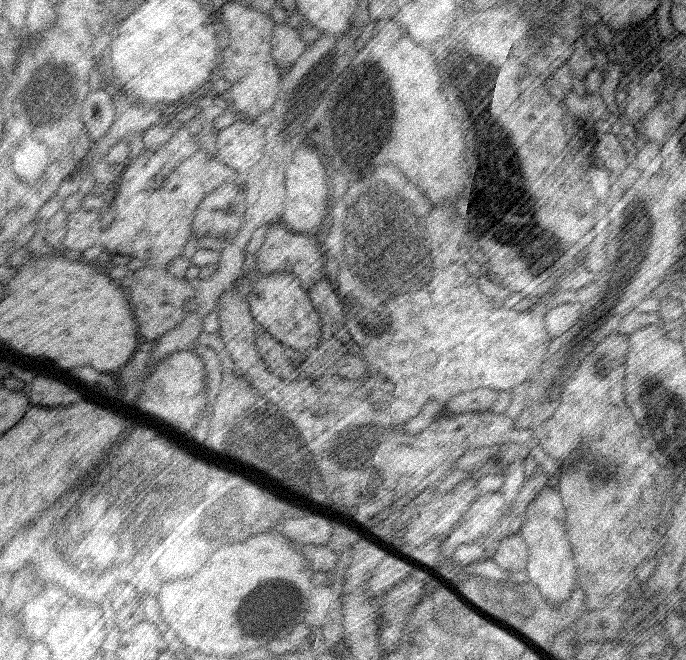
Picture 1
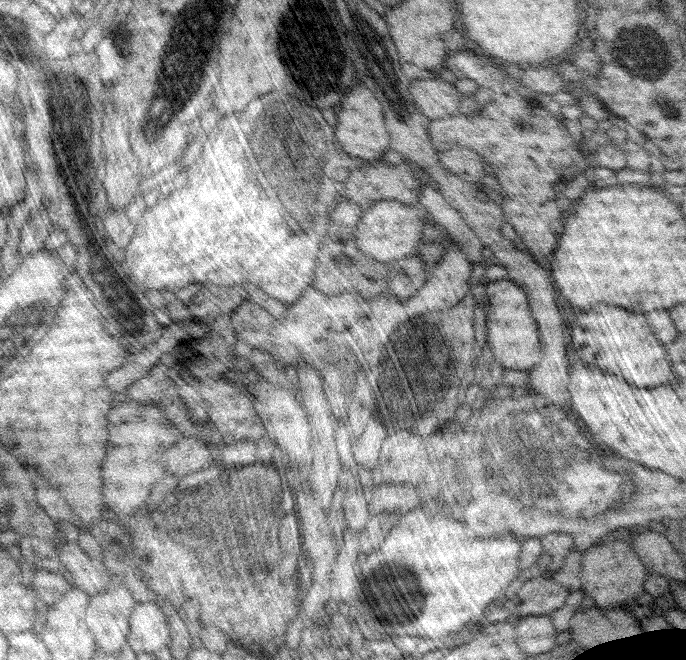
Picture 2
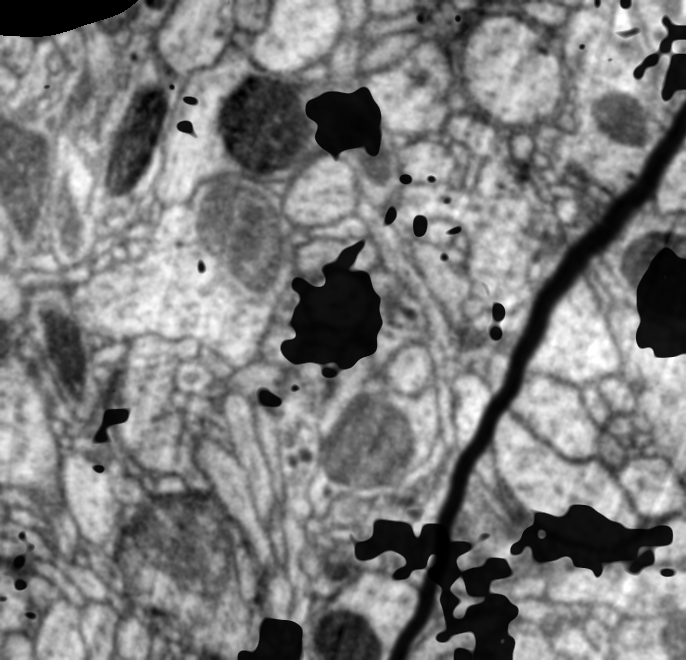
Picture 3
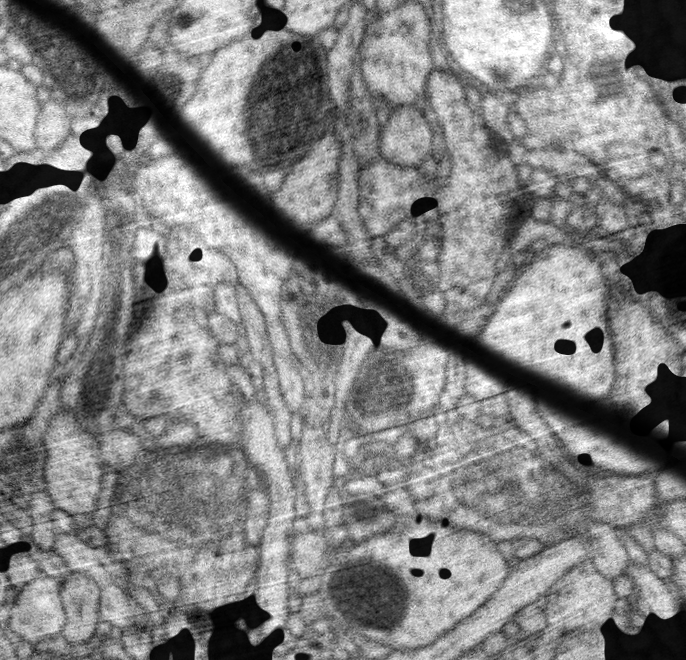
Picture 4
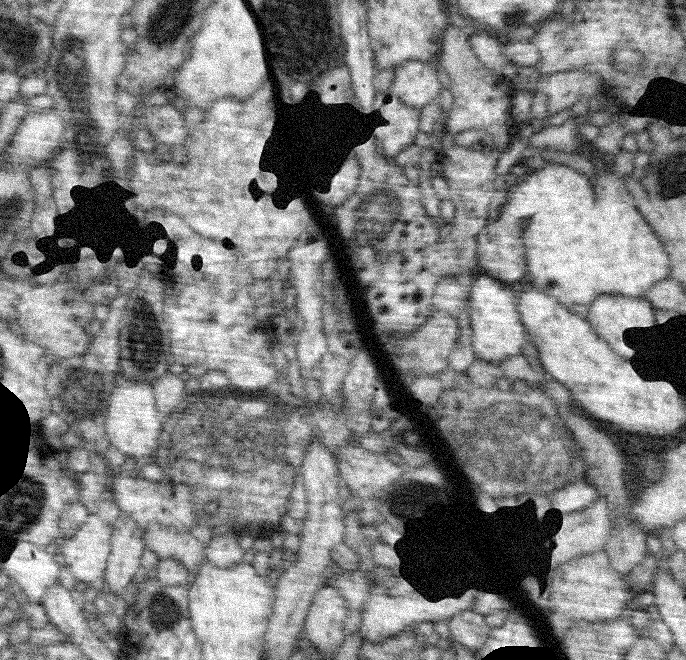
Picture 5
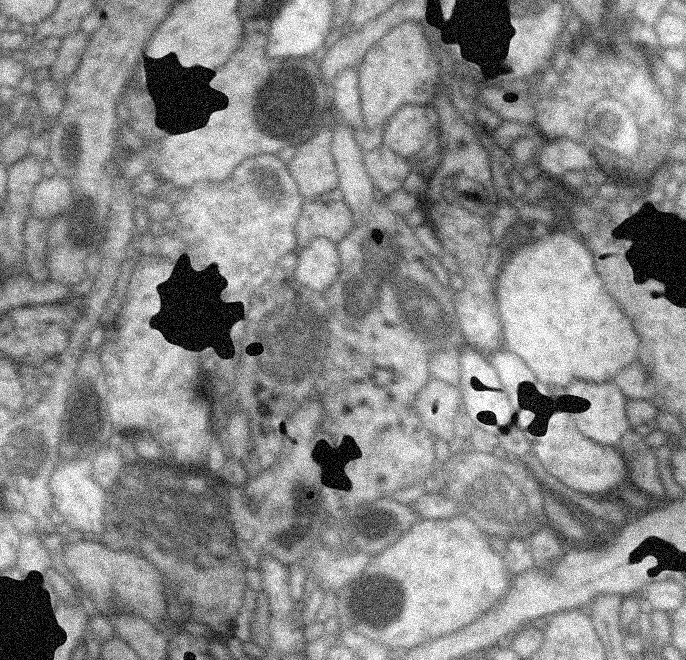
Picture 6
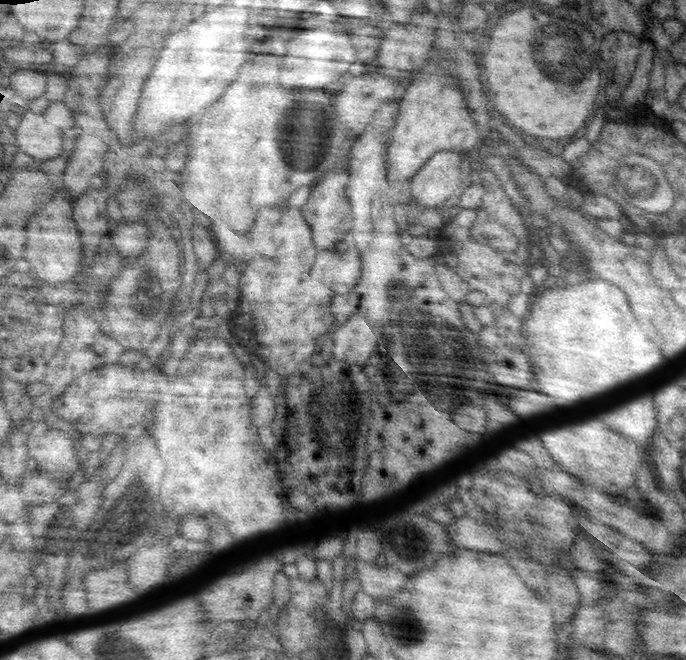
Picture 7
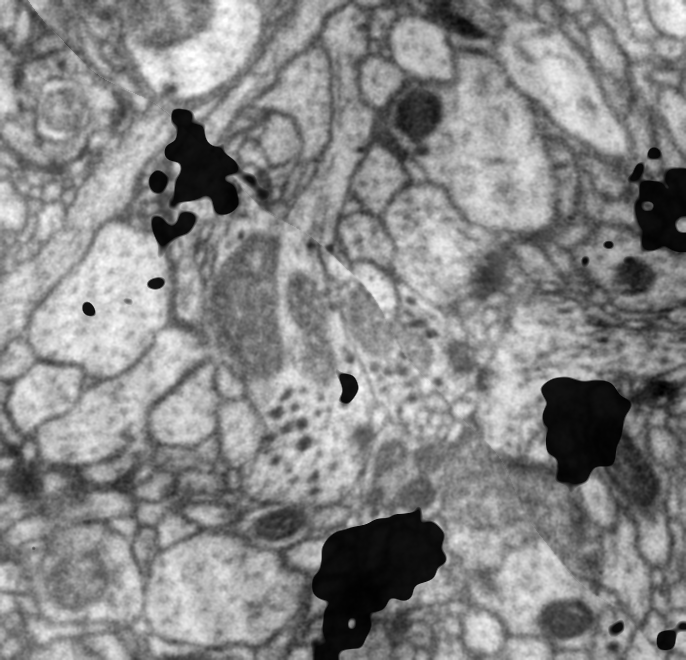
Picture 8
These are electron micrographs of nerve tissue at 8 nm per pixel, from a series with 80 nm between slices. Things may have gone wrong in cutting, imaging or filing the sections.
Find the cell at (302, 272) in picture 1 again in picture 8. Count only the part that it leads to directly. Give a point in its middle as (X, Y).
(361, 235)

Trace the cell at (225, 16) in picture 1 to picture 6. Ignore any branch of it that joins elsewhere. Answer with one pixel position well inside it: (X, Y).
(399, 69)

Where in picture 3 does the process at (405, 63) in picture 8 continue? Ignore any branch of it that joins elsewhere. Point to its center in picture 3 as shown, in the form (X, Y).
(305, 19)

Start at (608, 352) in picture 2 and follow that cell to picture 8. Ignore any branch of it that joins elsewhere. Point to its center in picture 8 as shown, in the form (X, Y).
(43, 392)

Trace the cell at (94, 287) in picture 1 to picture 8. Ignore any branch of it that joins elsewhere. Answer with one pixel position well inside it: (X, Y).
(104, 310)

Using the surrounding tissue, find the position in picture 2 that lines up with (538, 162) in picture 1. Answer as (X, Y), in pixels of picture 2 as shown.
(150, 39)

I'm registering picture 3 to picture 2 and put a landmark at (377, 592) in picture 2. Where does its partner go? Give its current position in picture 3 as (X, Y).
(330, 637)

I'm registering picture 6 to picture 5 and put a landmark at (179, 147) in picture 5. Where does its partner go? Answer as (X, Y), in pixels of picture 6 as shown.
(166, 209)

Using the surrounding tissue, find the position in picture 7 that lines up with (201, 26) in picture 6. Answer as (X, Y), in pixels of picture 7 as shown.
(218, 32)

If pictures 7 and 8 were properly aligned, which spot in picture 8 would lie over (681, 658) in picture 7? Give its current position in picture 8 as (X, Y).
(27, 600)

